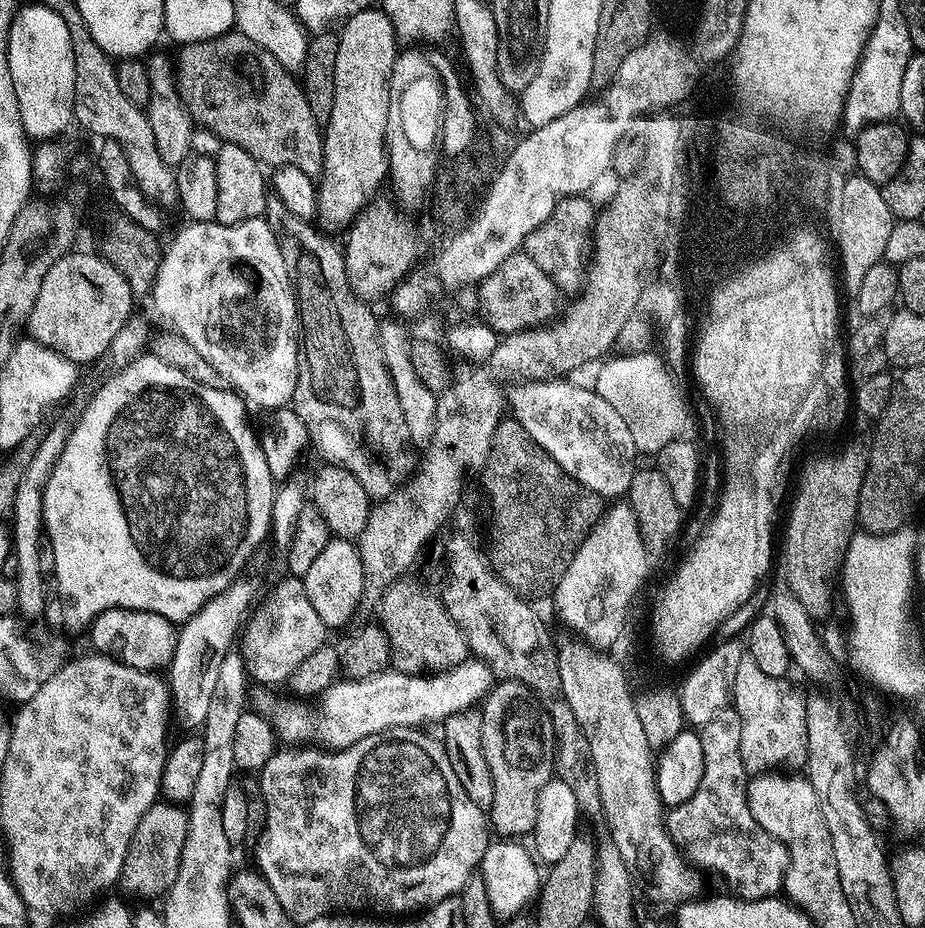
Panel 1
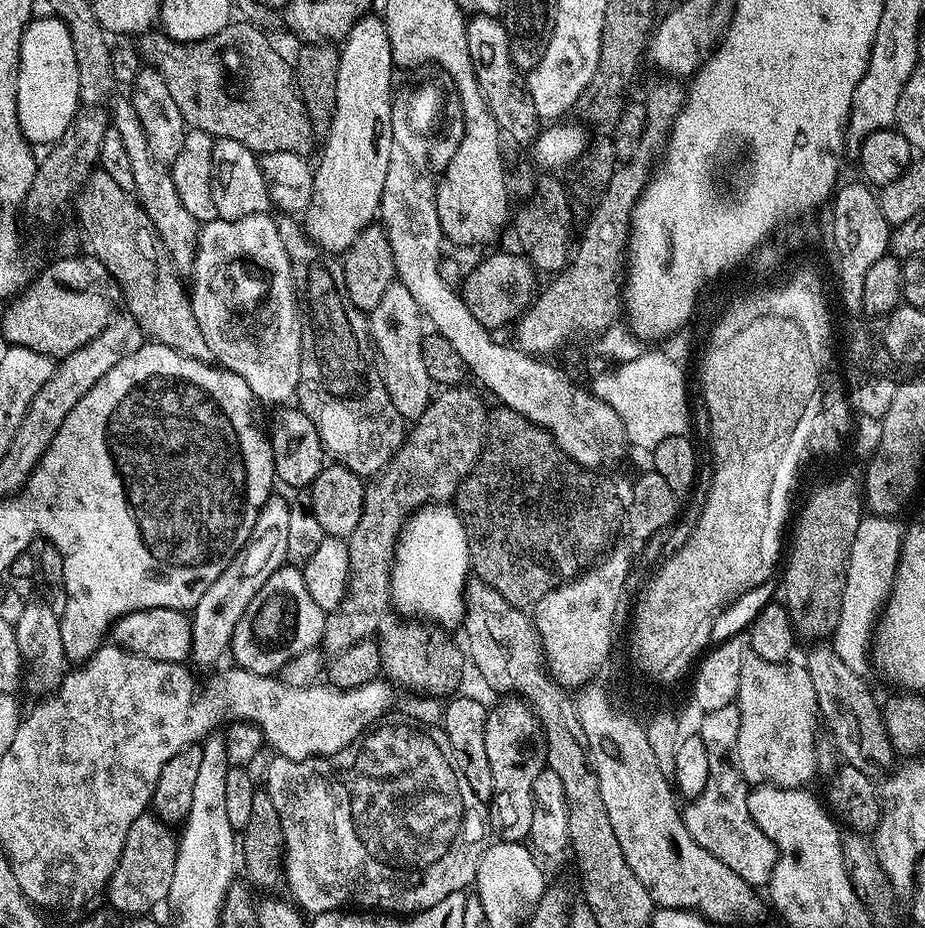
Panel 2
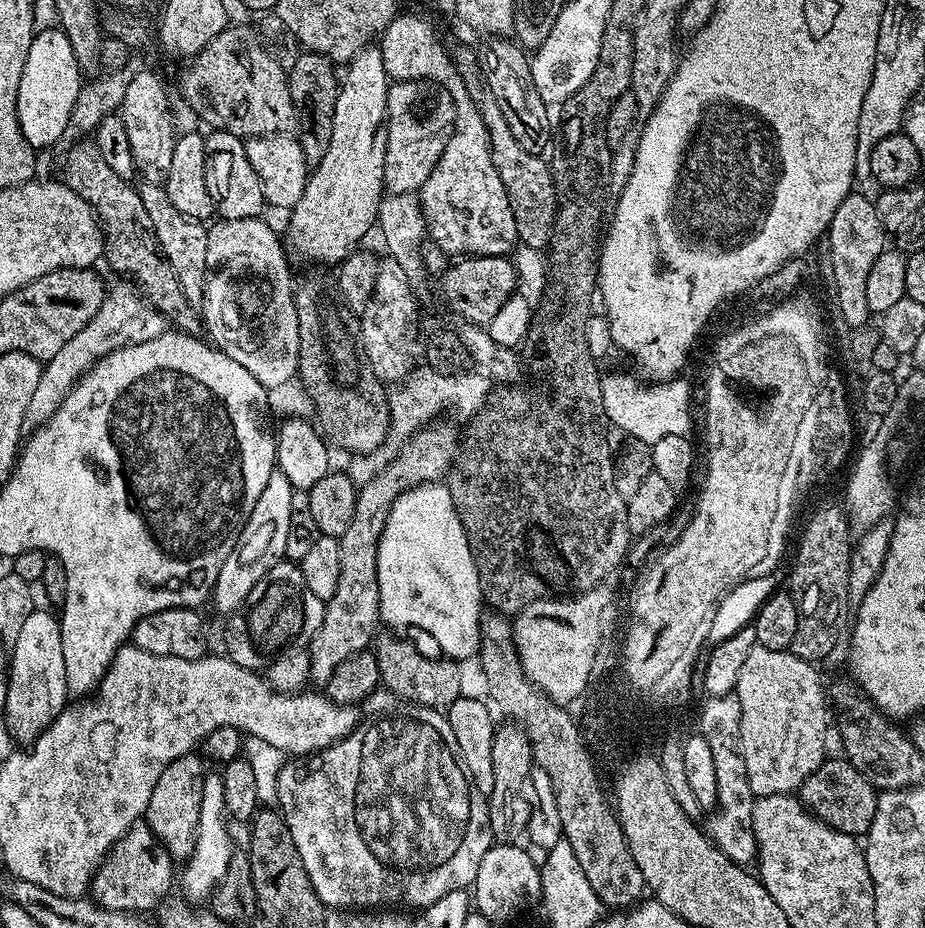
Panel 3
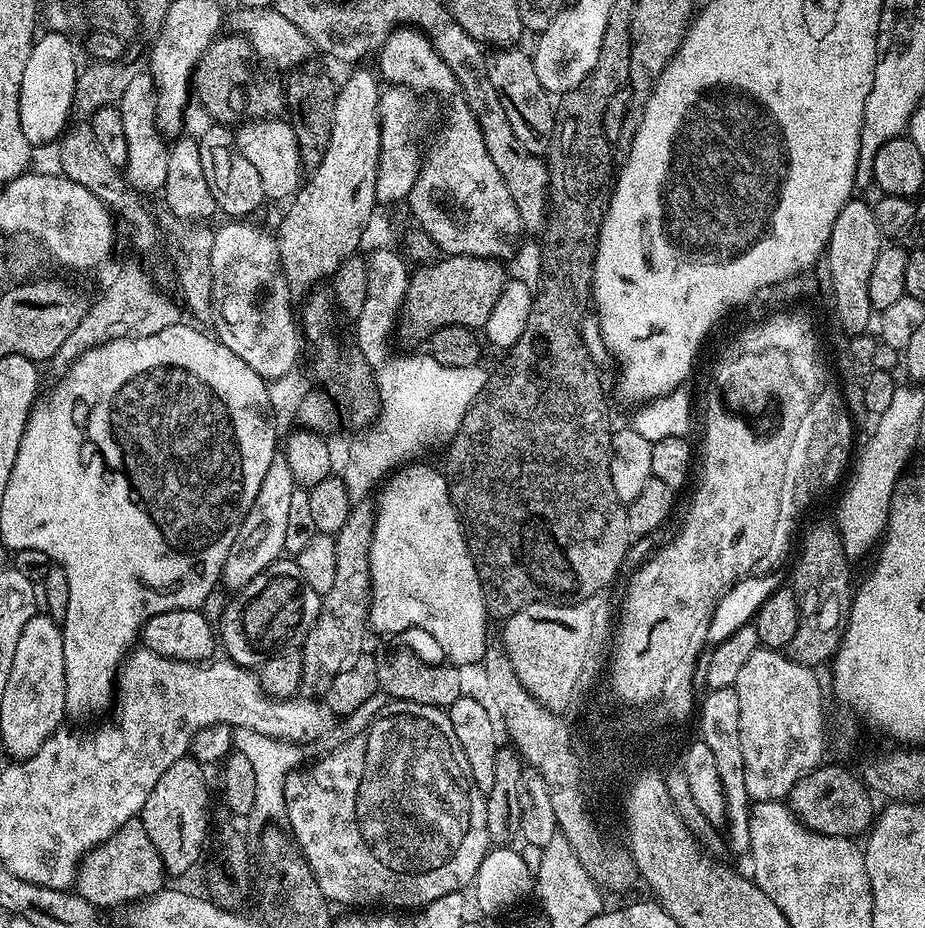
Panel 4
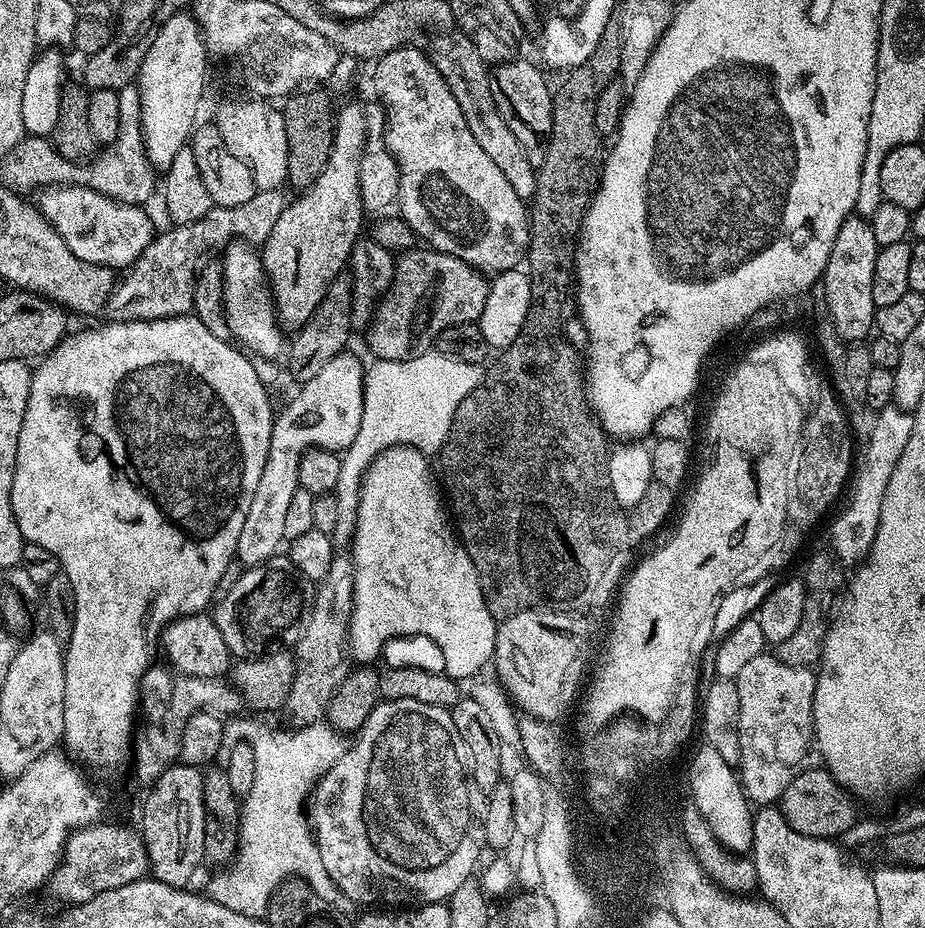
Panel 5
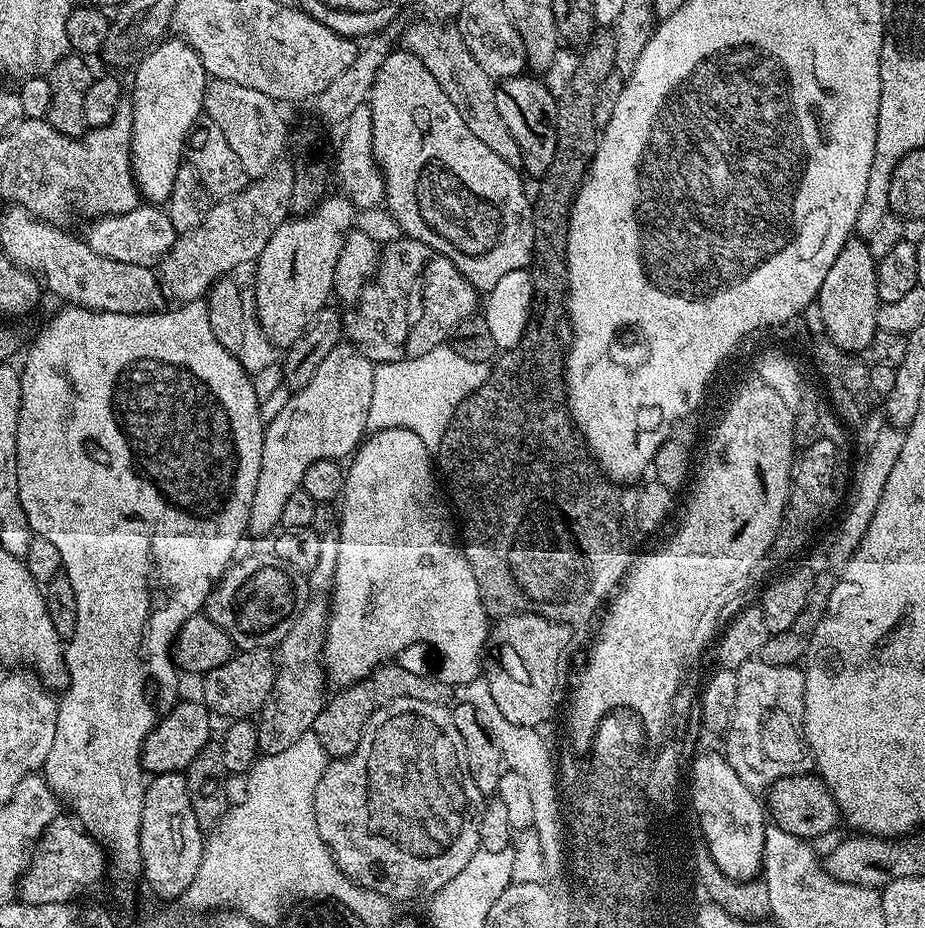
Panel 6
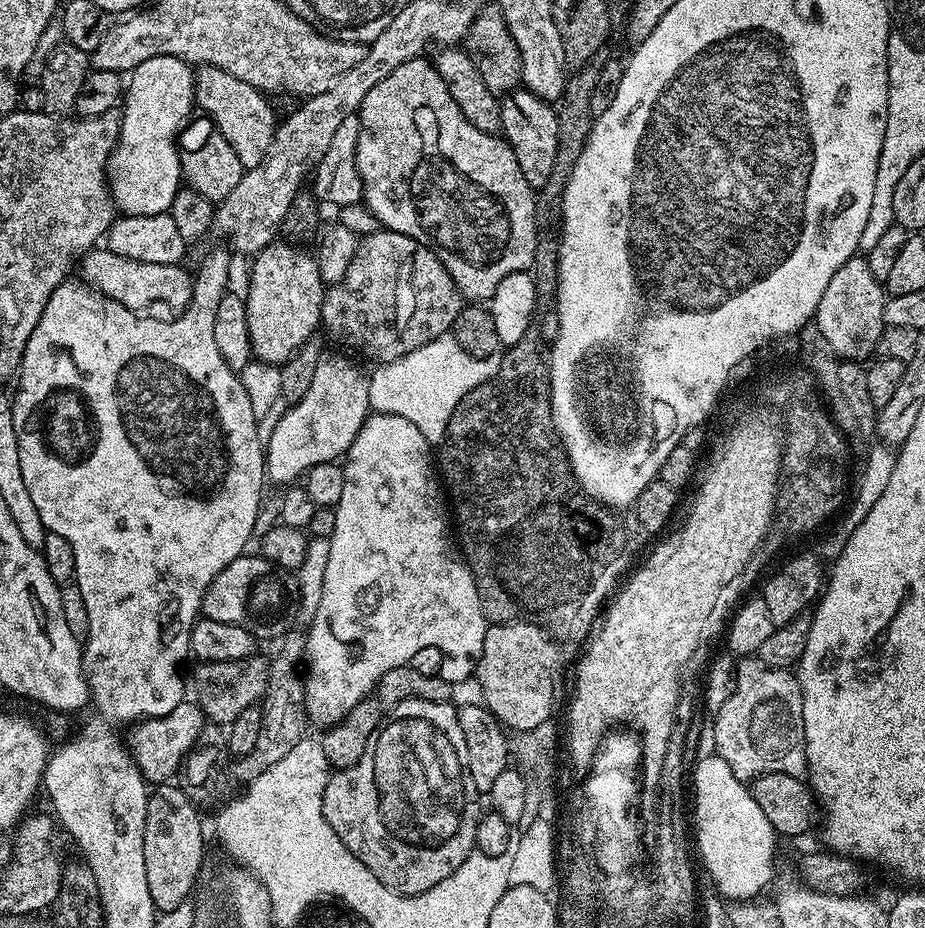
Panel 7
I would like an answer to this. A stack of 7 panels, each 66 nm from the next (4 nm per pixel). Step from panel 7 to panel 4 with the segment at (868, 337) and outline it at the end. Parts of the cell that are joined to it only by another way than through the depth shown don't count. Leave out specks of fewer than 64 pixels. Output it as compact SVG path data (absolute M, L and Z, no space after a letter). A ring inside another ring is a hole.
M859 198L848 200L834 222L834 230L830 230L826 249L828 280L832 283L832 304L836 307L836 316L848 336L867 333L868 323L871 320L873 323L874 320L868 283L874 258L878 258L878 250L882 247L882 233L872 210L873 205L867 204L864 200Z

